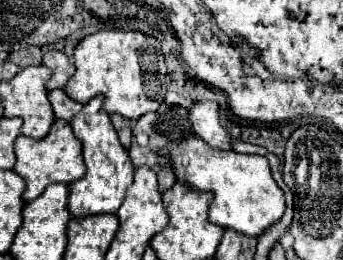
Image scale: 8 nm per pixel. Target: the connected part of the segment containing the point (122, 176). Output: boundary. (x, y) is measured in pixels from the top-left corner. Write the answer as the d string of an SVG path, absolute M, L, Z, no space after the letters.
M97 95L69 121L75 137L83 145L83 161L85 161L85 177L73 181L69 185L69 213L73 217L99 215L99 213L117 213L123 203L127 187L133 183L133 165L127 151L121 147L117 139L117 131L111 125L109 115L103 109L103 97Z

